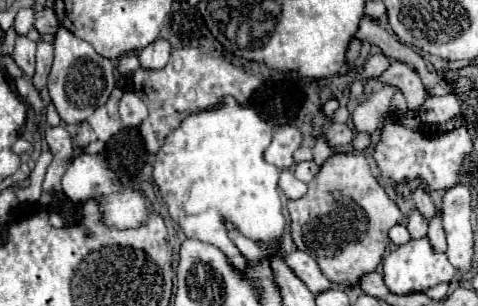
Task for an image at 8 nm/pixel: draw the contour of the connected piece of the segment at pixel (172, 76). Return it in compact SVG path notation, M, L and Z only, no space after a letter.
M172 48L170 60L162 70L136 70L132 76L134 92L148 106L148 118L140 126L140 136L144 140L144 148L150 154L156 154L164 138L180 126L180 122L204 110L212 110L224 102L226 96L232 96L238 104L244 104L252 92L262 84L260 76L246 74L242 68L232 66L224 58L210 56L200 48Z

